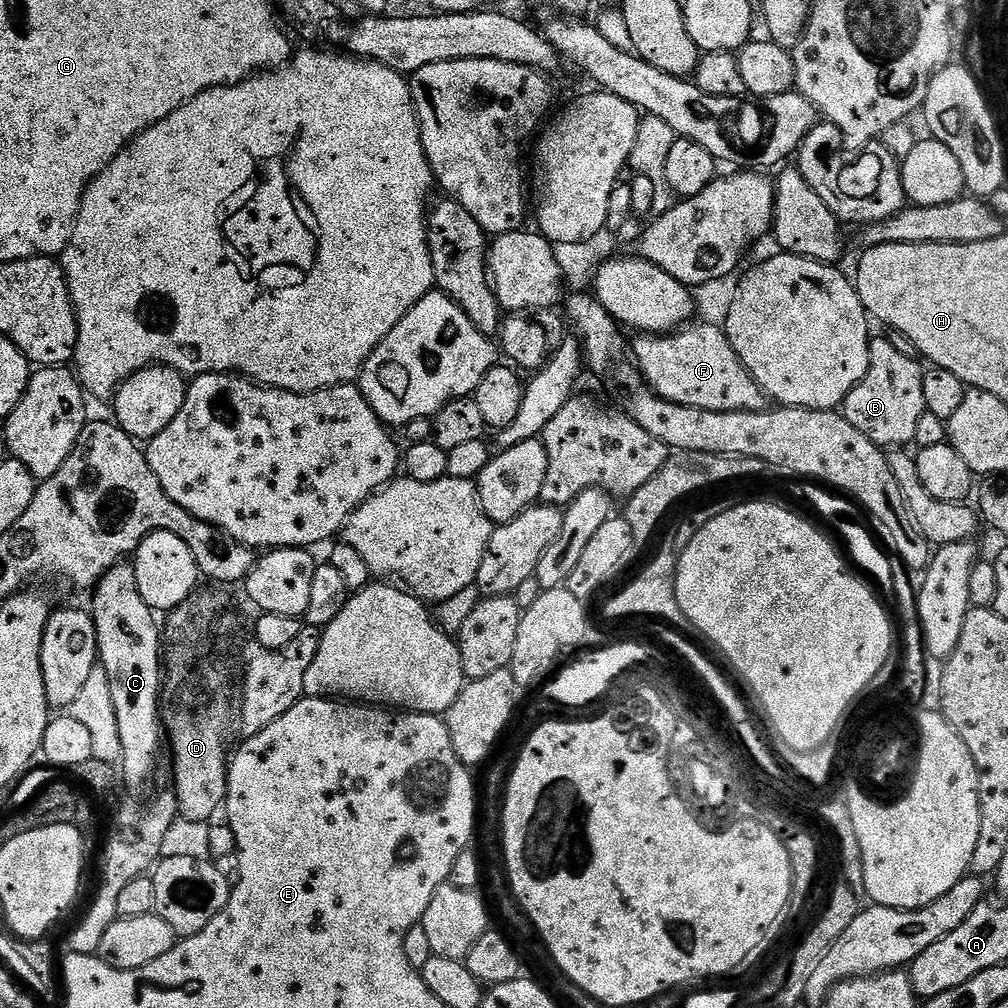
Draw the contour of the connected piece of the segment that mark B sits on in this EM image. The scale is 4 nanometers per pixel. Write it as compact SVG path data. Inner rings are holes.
M886 338L873 339L869 343L868 354L866 374L862 378L862 382L858 382L858 386L854 386L854 390L850 390L850 394L842 405L842 414L848 419L850 426L854 426L854 430L862 430L862 434L866 434L866 438L870 438L870 442L874 442L879 448L903 449L908 446L904 444L911 445L913 443L918 427L918 418L922 418L922 414L925 412L922 398L924 368L920 360L906 358L899 350L894 350L894 346L890 346L890 342Z

